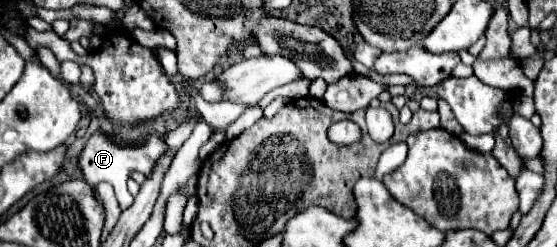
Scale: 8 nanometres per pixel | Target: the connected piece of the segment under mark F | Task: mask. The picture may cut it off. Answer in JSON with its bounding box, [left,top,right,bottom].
[79,130,165,210]

